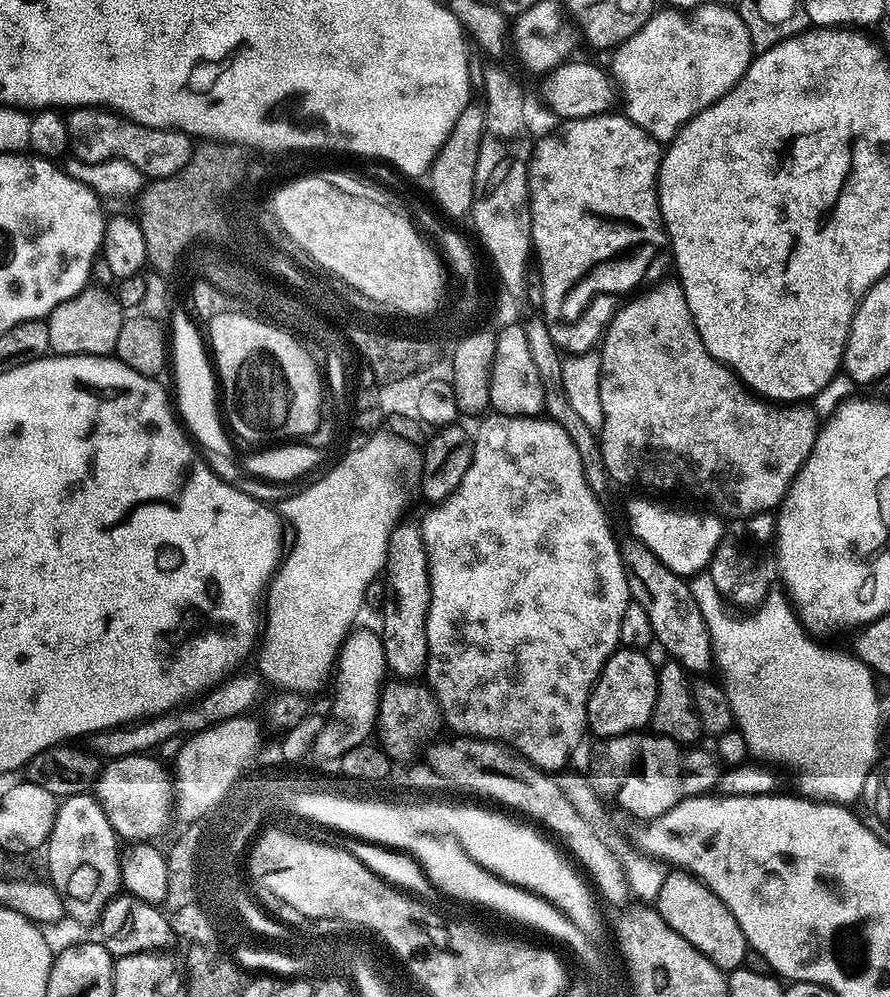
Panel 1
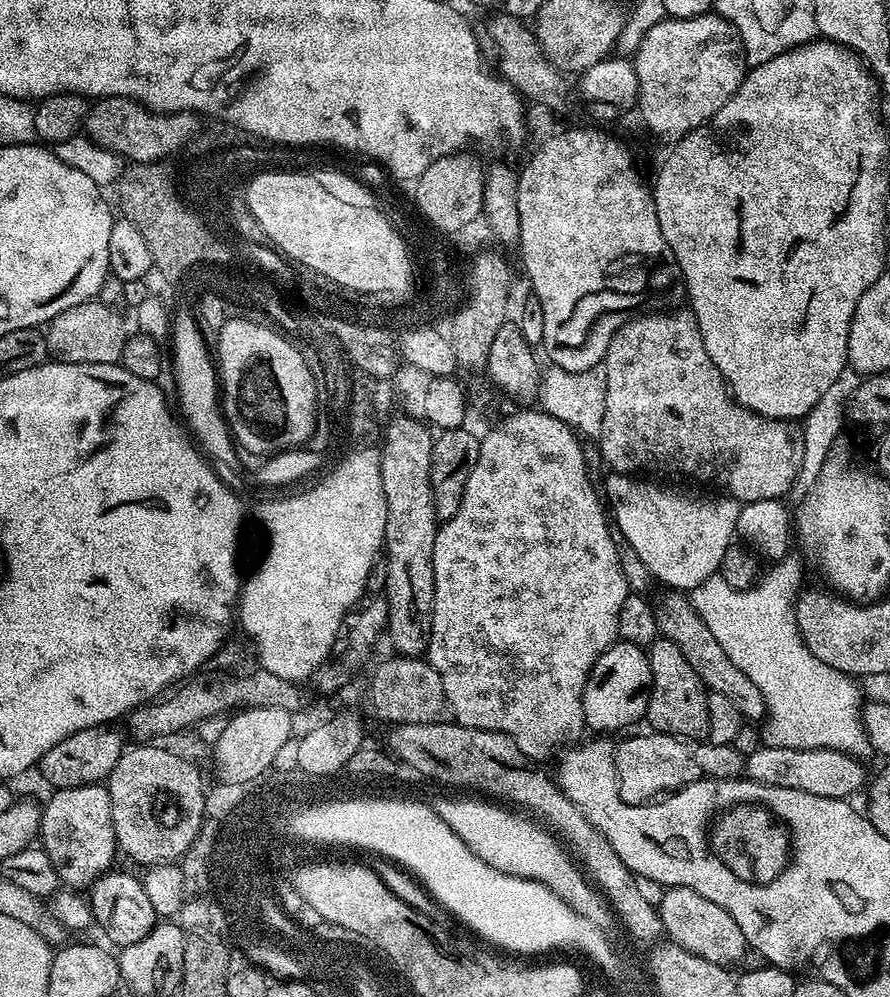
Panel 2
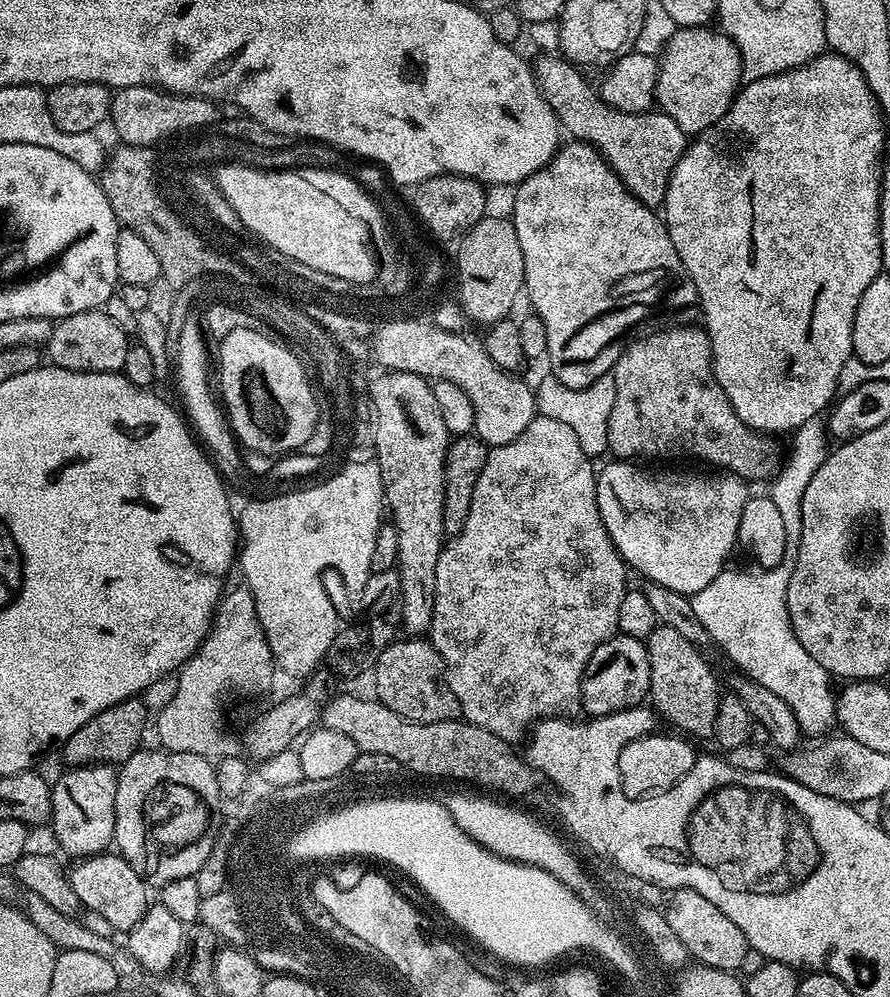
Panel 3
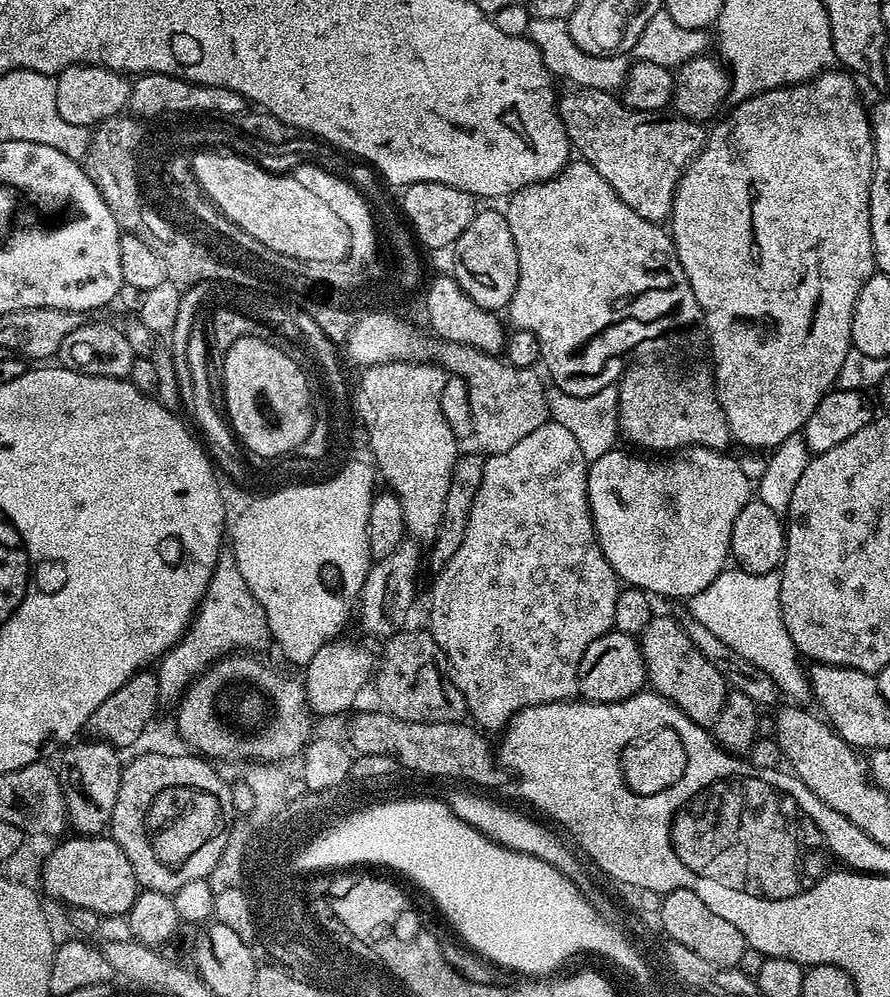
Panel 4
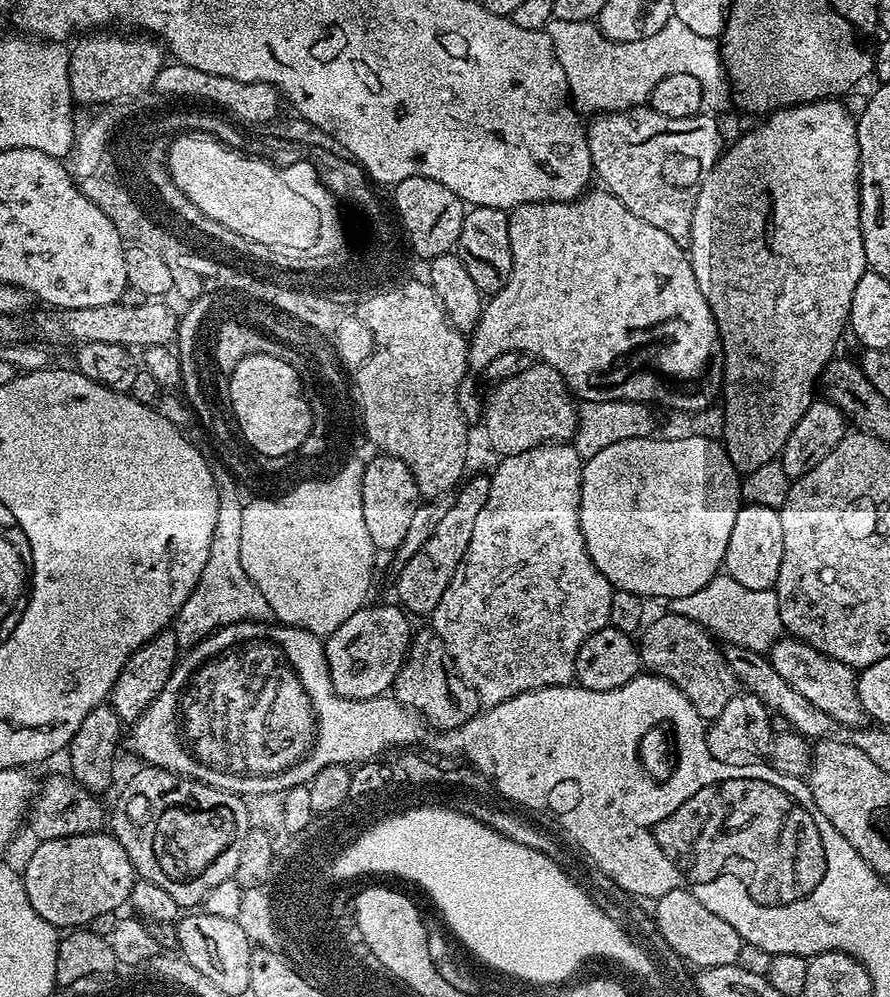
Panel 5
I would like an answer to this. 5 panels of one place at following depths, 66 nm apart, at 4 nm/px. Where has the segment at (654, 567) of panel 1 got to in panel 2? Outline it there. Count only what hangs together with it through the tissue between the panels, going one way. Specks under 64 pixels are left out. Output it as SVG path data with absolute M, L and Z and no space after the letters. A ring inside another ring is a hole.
M668 590L665 593L660 604L658 600L656 608L656 621L660 627L660 636L674 642L682 650L682 654L690 662L690 666L694 666L698 678L709 692L717 692L735 702L745 721L763 721L768 707L758 686L754 686L754 682L750 682L750 678L746 678L746 674L742 674L742 670L738 670L738 666L734 666L734 662L730 662L730 658L726 658L726 650L722 650L722 646L718 646L718 638L714 638L714 634L710 634L710 626L706 626L706 622L702 622L691 599L676 590Z

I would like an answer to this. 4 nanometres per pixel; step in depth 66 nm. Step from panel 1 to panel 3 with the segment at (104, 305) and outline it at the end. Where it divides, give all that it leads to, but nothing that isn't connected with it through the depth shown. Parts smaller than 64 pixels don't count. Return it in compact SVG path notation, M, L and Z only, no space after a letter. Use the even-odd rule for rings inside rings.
M99 308L57 319L46 345L46 356L57 368L71 372L120 372L126 362L130 336Z

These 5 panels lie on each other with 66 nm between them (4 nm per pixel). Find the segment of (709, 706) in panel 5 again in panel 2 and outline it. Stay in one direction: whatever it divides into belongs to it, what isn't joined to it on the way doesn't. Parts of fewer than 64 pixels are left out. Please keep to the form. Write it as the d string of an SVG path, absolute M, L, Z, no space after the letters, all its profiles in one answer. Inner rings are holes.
M657 638L647 649L652 689L648 692L646 720L655 731L668 736L679 736L682 740L707 741L710 730L709 691L705 688L694 666L686 660L682 650L670 640Z

